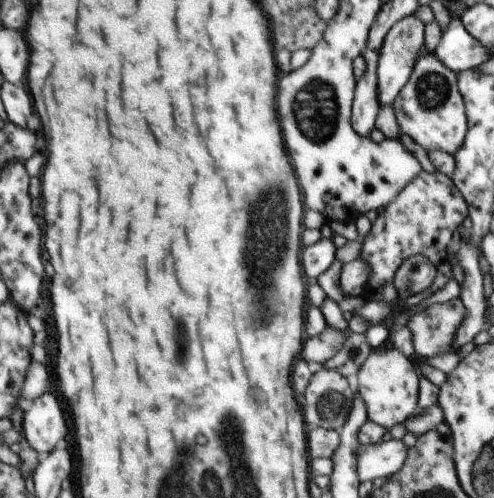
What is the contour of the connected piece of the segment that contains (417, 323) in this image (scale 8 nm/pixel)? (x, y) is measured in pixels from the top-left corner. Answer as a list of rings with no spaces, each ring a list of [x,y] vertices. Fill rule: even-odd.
[[[460,298],[433,303],[412,316],[407,327],[412,334],[415,352],[419,357],[431,358],[451,352],[454,335],[465,318],[466,308]]]

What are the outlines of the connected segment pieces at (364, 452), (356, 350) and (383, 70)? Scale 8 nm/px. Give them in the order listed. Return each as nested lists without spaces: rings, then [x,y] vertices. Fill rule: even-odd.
[[[390,439],[356,448],[356,471],[360,482],[385,478],[396,473],[403,464],[406,452],[401,440]]]
[[[348,333],[343,342],[343,348],[322,367],[337,370],[345,375],[353,388],[357,386],[356,372],[370,352],[370,346],[365,341],[364,333]]]
[[[409,15],[396,22],[382,40],[378,61],[376,62],[376,81],[378,102],[391,105],[408,82],[417,60],[424,54],[424,24],[415,16]]]

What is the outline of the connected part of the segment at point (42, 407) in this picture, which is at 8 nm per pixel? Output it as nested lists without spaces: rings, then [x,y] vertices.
[[[45,393],[26,409],[23,428],[29,444],[41,455],[51,453],[67,436],[69,428],[57,394]]]

